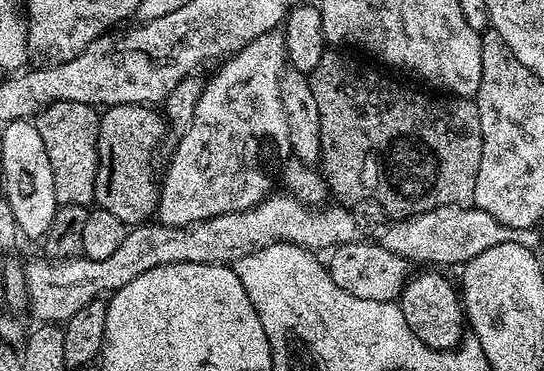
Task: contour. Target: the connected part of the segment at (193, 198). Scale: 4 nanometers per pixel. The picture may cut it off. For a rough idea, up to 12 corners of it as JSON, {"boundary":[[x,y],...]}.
{"boundary":[[260,34],[203,84],[156,217],[189,227],[271,192],[286,38]]}

